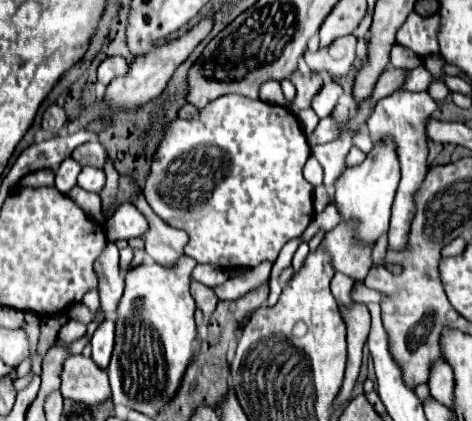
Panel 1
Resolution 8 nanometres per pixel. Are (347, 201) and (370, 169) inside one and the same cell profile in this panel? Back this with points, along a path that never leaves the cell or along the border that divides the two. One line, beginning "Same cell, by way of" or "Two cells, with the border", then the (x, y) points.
Same cell, by way of (353, 183)

